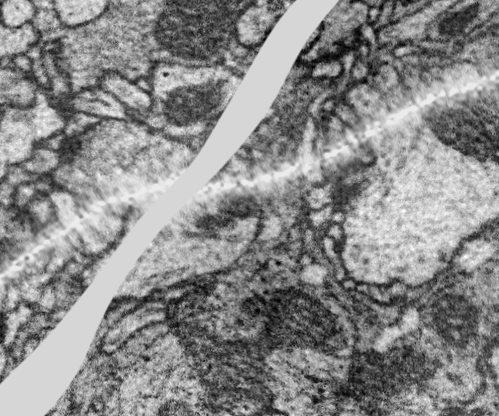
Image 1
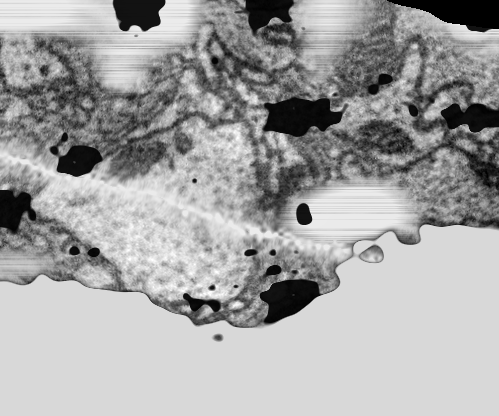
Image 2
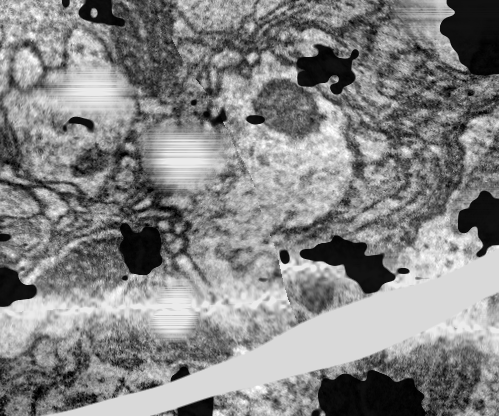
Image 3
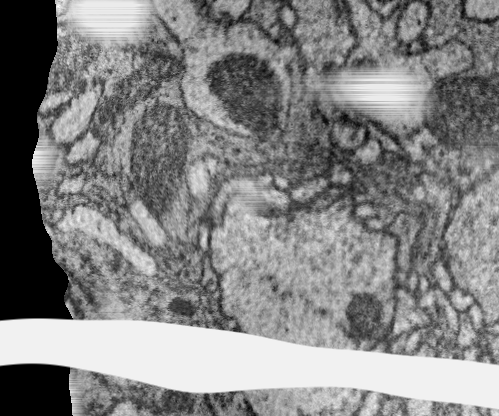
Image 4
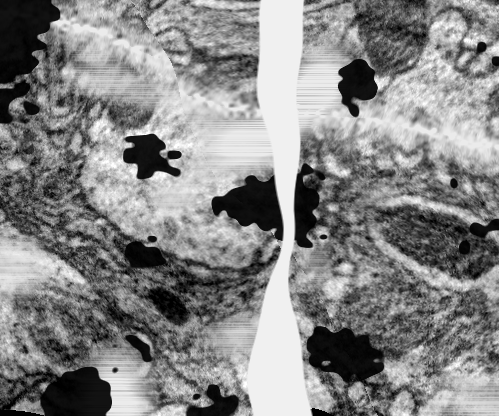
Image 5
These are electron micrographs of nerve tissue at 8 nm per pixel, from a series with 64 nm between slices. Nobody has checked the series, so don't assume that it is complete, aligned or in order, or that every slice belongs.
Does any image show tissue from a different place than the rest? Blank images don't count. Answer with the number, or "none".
none

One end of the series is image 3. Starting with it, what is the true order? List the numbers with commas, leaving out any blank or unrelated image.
3, 5, 4, 2, 1

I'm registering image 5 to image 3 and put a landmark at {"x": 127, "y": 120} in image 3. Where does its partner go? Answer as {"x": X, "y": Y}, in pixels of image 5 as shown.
{"x": 400, "y": 90}

